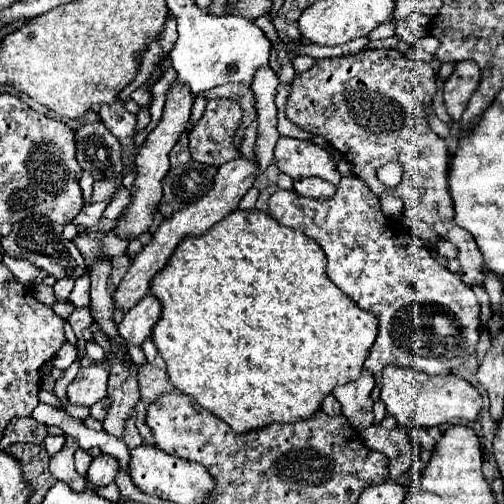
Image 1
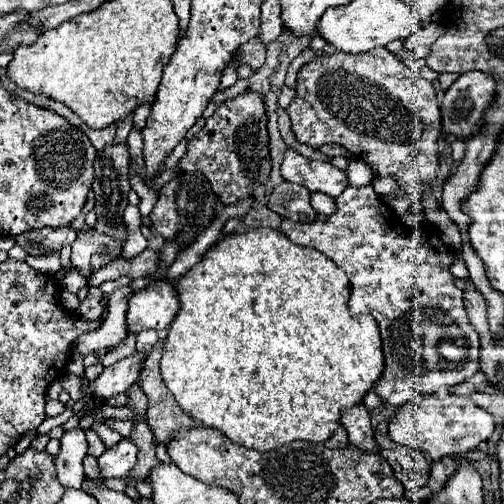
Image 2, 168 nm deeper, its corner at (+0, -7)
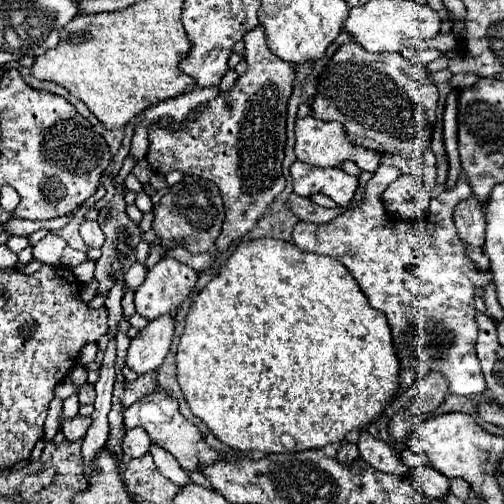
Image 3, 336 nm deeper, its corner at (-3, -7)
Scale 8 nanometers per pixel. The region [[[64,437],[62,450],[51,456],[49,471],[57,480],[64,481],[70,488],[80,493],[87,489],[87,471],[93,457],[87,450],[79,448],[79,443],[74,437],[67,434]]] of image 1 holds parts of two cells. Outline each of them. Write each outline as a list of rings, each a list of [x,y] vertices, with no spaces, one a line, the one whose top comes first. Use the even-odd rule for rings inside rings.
[[[64,435],[65,442],[61,451],[51,456],[49,471],[59,481],[64,481],[74,491],[85,491],[86,478],[79,475],[75,469],[74,455],[79,449],[79,443],[71,435]]]
[[[79,448],[75,455],[75,469],[79,475],[87,478],[87,471],[89,469],[89,465],[91,465],[92,458],[91,455],[87,453],[87,450]]]

